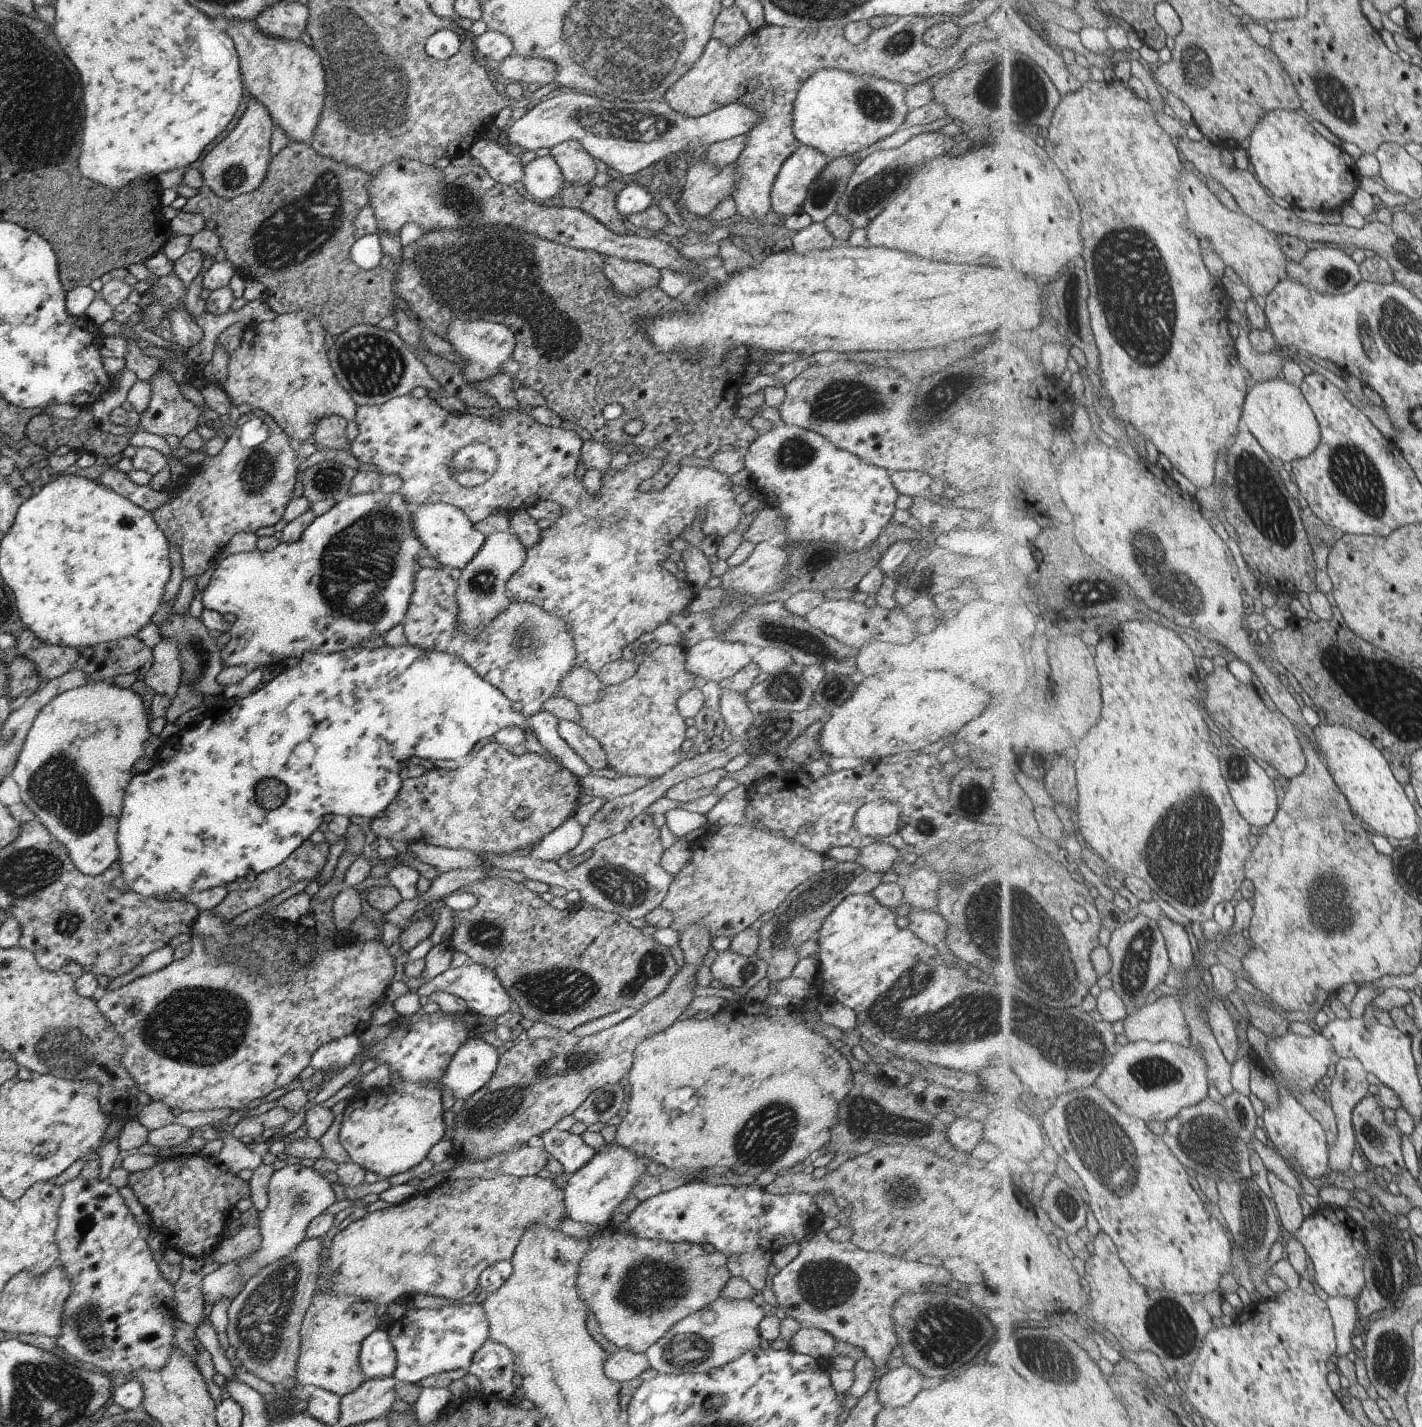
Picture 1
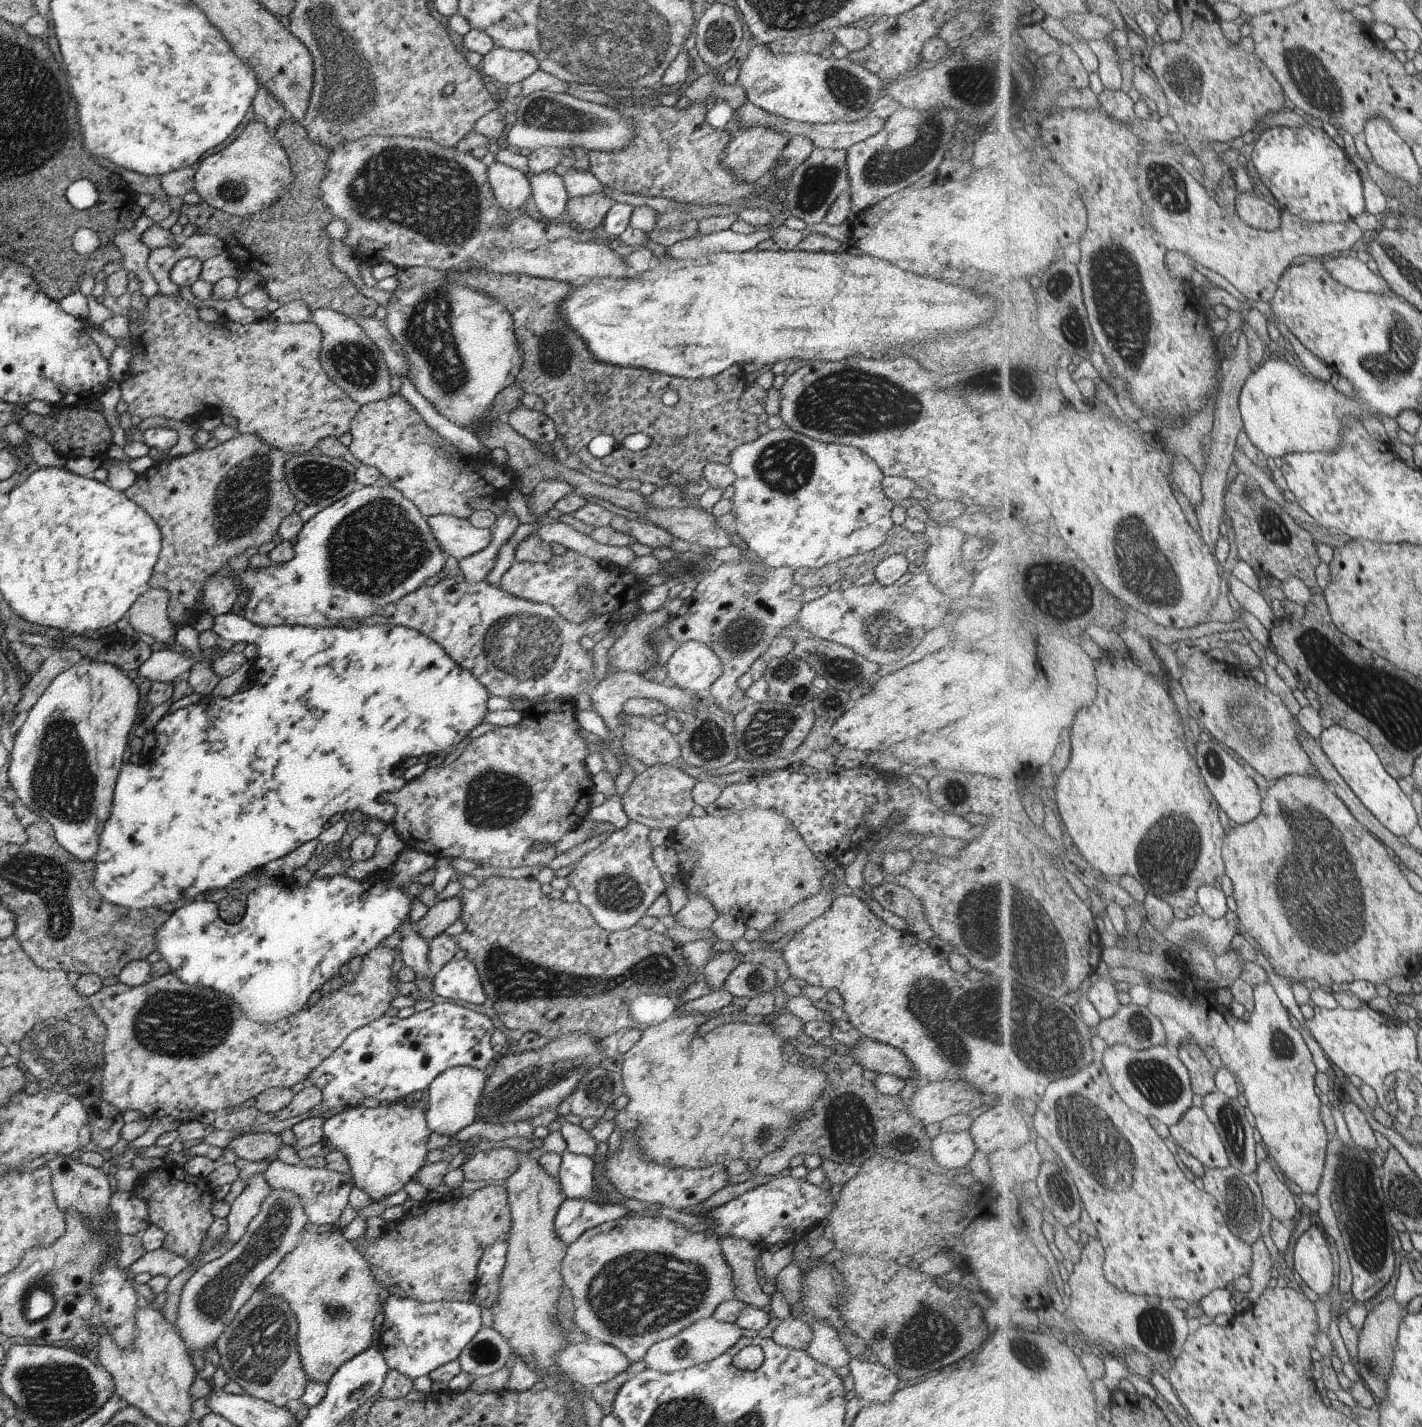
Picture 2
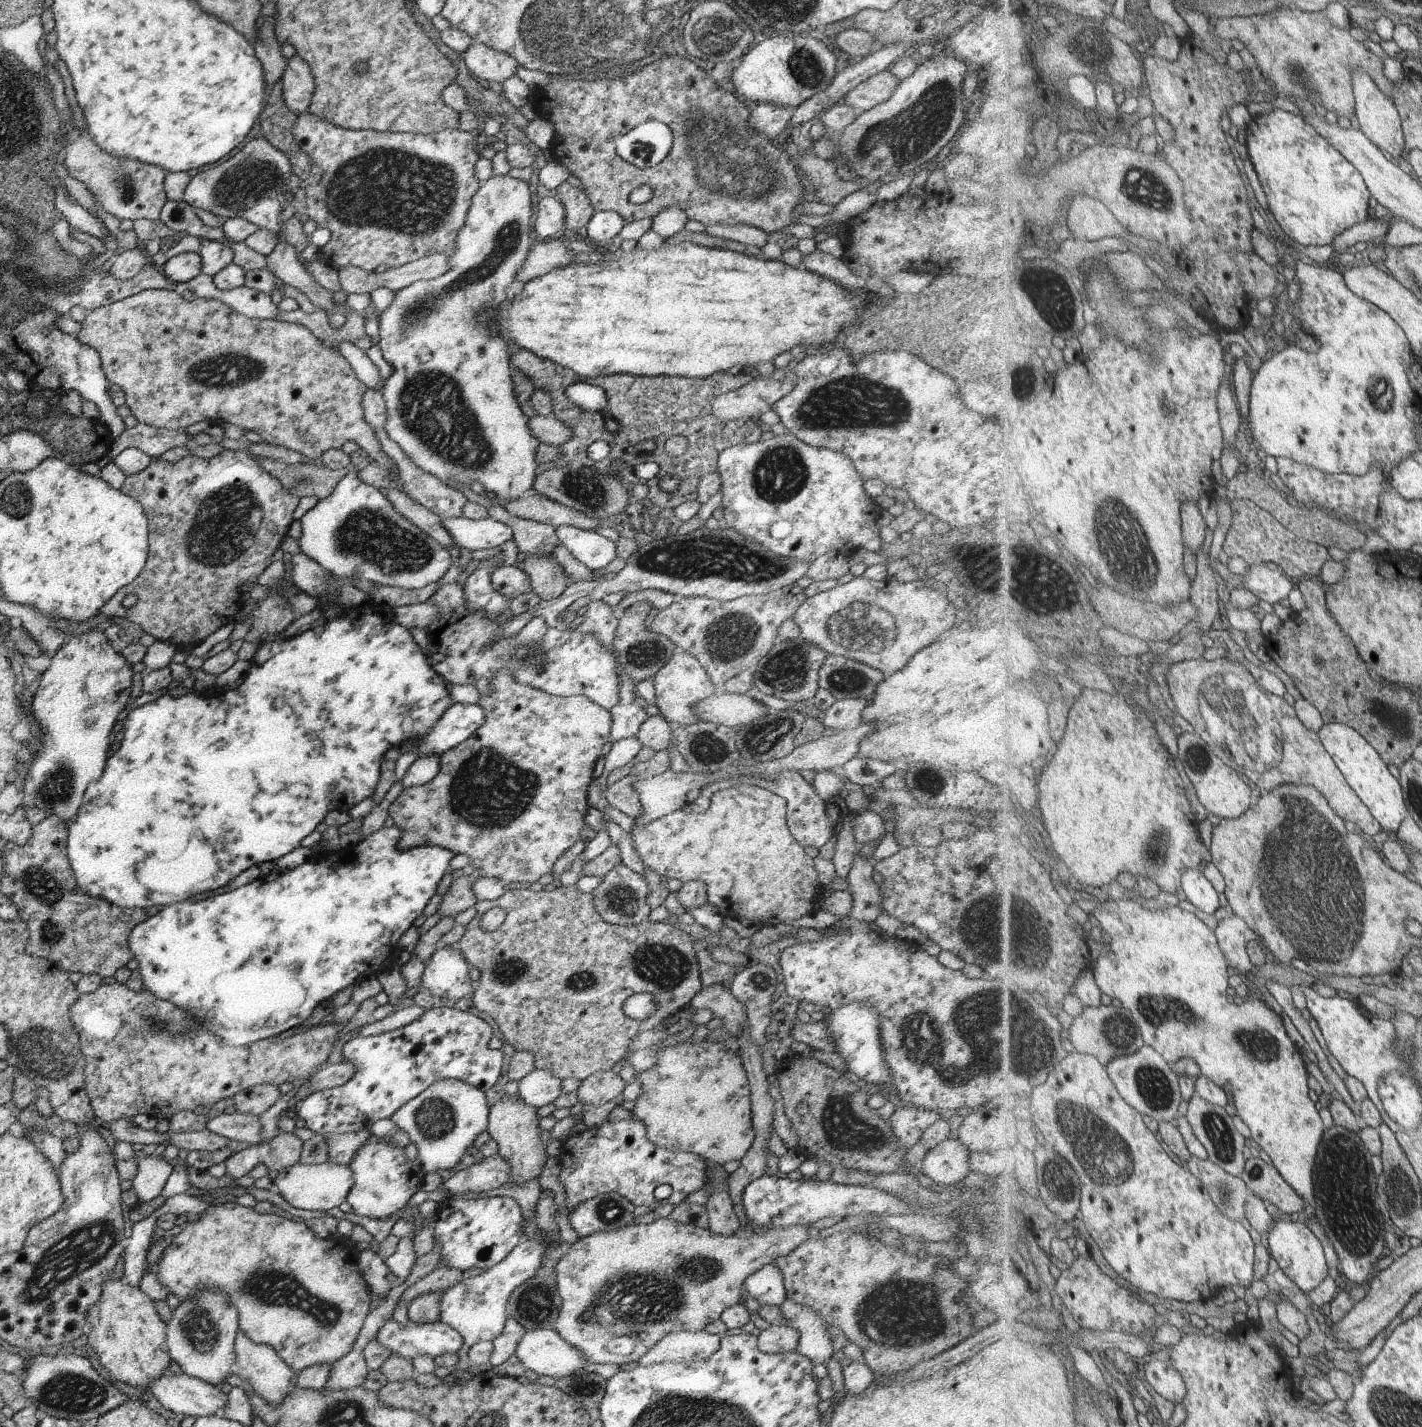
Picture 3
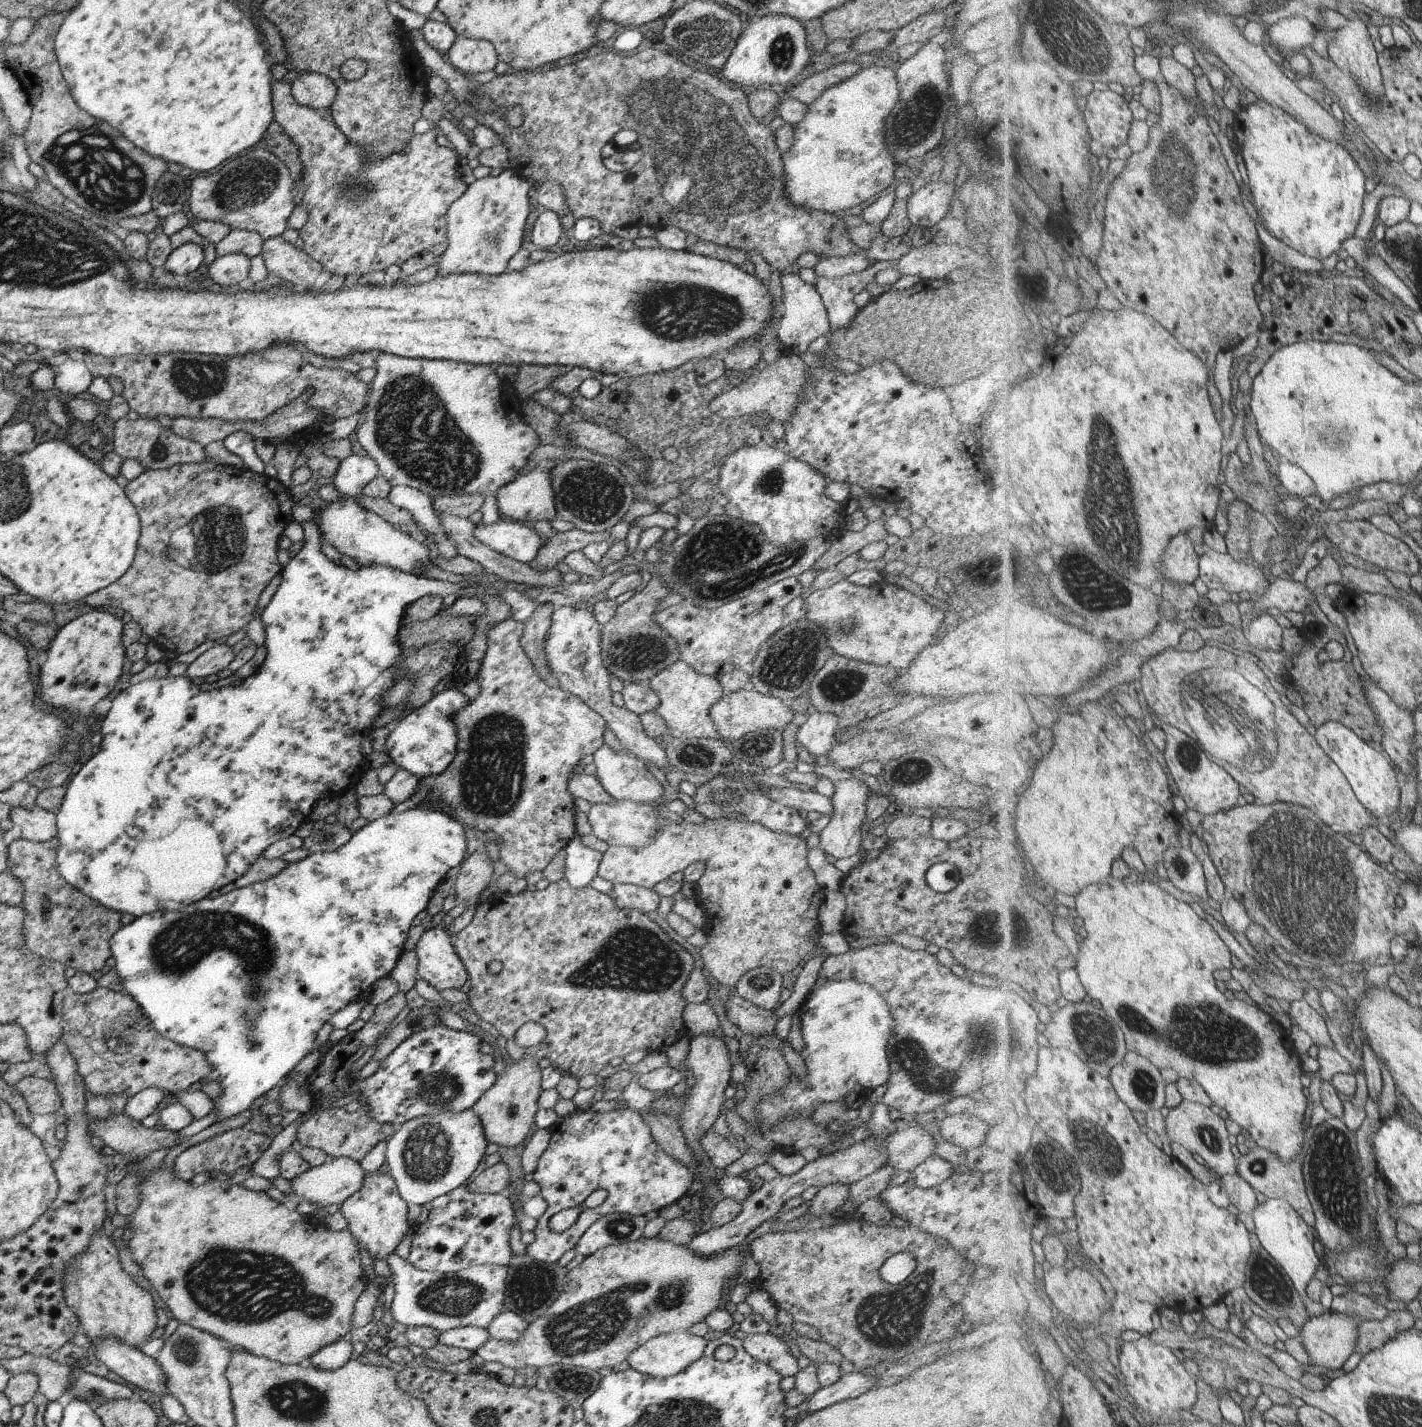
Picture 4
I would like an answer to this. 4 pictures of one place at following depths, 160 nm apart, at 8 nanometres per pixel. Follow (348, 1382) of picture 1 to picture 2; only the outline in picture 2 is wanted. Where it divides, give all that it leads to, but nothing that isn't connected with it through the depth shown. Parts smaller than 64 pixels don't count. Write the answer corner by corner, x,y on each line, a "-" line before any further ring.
333,1229
319,1234
303,1231
300,1243
281,1259
261,1285
270,1295
281,1297
294,1312
297,1325
296,1349
301,1368
309,1381
326,1384
344,1362
369,1346
373,1336
373,1318
380,1310
377,1295
379,1286
370,1275
367,1261
340,1230

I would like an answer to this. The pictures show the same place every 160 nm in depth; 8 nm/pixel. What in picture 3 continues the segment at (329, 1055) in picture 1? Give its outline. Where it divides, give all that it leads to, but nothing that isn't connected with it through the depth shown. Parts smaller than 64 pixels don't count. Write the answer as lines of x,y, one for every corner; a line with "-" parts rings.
448,1002
426,1007
425,1012
417,1020
408,1022
401,1028
366,1038
357,1036
344,1042
341,1048
341,1061
353,1064
355,1074
343,1086
323,1088
309,1094
296,1109
297,1116
305,1122
305,1128
316,1134
342,1135
364,1128
369,1129
375,1121
393,1116
409,1100
416,1098
437,1080
459,1080
461,1084
469,1084
485,1092
499,1078
504,1058
501,1050
488,1047
491,1038
492,1030
489,1024
469,1012
451,1008

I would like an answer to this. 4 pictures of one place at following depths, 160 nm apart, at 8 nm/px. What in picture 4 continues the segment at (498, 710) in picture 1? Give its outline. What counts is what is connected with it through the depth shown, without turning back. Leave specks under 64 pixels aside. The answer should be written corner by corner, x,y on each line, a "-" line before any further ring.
311,526
311,528
302,528
303,531
303,545
302,548
297,552
296,556
292,559
288,559
287,562
281,567
281,582
275,592
274,596
271,598
270,602
264,606
262,610
262,623
264,626
264,632
266,634
264,644
266,646
266,654
262,663
257,667
257,669
248,677
244,678
240,684
237,686
228,685
226,687
221,687
208,692
201,692
199,686
191,684
191,681
185,676
171,677
167,676
161,680
144,680
138,682
137,684
129,685
121,693
115,696
115,699
111,701
111,707
107,712
102,724
101,731
99,735
101,736
99,752
91,756
85,764
73,775
73,778
68,782
66,789
62,790
62,799
55,813
56,816
56,857
55,864
58,873
62,876
67,884
75,887
78,891
81,891
84,895
95,899
98,903
103,904
104,907
114,911
127,912
127,914
132,914
135,917
140,917
144,914
149,914
155,912
155,910
181,910
184,909
187,904
191,902
197,902
201,898
205,898
209,892
213,890
219,890
221,886
233,882
236,878
247,870
247,867
253,864
257,858
261,858
261,852
271,846
273,842
277,840
283,840
288,836
293,835
293,832
297,830
297,827
302,822
308,820
308,814
314,807
317,800
323,798
339,798
341,794
353,788
355,782
361,773
363,773
368,768
368,762
365,759
365,755
361,754
361,738
369,732
373,720
379,716
379,710
381,710
381,694
385,694
397,680
399,680
399,664
403,668
403,662
407,664
407,658
405,658
405,650
399,647
399,642
397,641
397,631
400,629
400,620
403,616
403,609
414,600
417,600
422,595
439,595
440,597
447,596
452,591
450,585
443,581
436,581
435,579
427,579
423,577
417,577
415,575
410,575
398,570
393,570
381,565
370,565
369,567
361,567
359,565
359,570
350,570
343,565
335,565
331,560
329,560
322,551
321,538
316,530
316,526

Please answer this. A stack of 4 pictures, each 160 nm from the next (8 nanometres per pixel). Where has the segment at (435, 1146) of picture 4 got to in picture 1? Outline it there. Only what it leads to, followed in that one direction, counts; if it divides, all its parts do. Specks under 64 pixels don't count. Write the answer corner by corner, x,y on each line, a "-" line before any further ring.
475,1037
465,1039
464,1043
461,1043
460,1047
451,1056
446,1074
442,1076
438,1084
440,1087
450,1088
455,1100
467,1098
490,1080
497,1066
498,1058
496,1045
490,1039

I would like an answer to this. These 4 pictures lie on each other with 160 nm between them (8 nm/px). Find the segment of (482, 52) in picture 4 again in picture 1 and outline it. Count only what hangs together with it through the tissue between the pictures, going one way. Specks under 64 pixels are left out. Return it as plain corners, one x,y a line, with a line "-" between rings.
511,54
499,63
496,71
503,78
523,84
524,87
535,82
543,86
556,82
557,65
547,59

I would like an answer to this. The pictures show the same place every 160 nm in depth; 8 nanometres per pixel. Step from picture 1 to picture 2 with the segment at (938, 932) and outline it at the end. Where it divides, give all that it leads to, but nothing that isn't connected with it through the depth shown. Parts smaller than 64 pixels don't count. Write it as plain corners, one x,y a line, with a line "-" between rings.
886,880
875,888
866,888
865,891
882,909
906,918
908,932
919,941
928,942
934,936
925,919
922,918
917,899
909,890

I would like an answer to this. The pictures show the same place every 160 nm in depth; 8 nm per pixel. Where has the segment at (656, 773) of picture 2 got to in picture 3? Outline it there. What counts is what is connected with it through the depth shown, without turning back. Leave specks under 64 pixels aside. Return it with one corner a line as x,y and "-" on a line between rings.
626,775
615,784
607,784
605,795
608,804
631,818
637,818
642,813
642,805
638,801
639,794
633,788
634,782
631,775

